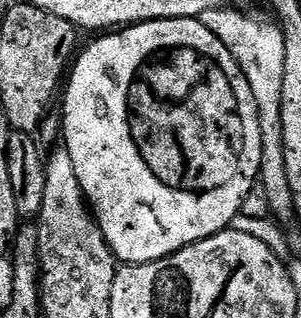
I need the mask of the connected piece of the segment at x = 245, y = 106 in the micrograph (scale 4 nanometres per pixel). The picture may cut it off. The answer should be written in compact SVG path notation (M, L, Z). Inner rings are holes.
M159 18L156 22L137 22L97 38L100 38L97 42L92 42L85 50L83 47L79 51L66 78L66 89L63 91L62 146L70 152L74 176L112 253L121 263L137 266L162 260L190 244L229 229L234 216L245 209L244 201L252 186L254 190L260 177L262 128L258 128L258 104L254 104L254 92L250 92L246 76L242 76L242 68L238 68L226 44L222 44L222 40L218 40L218 36L214 36L214 32L210 32L210 28L206 28L206 24L202 24L198 18Z

